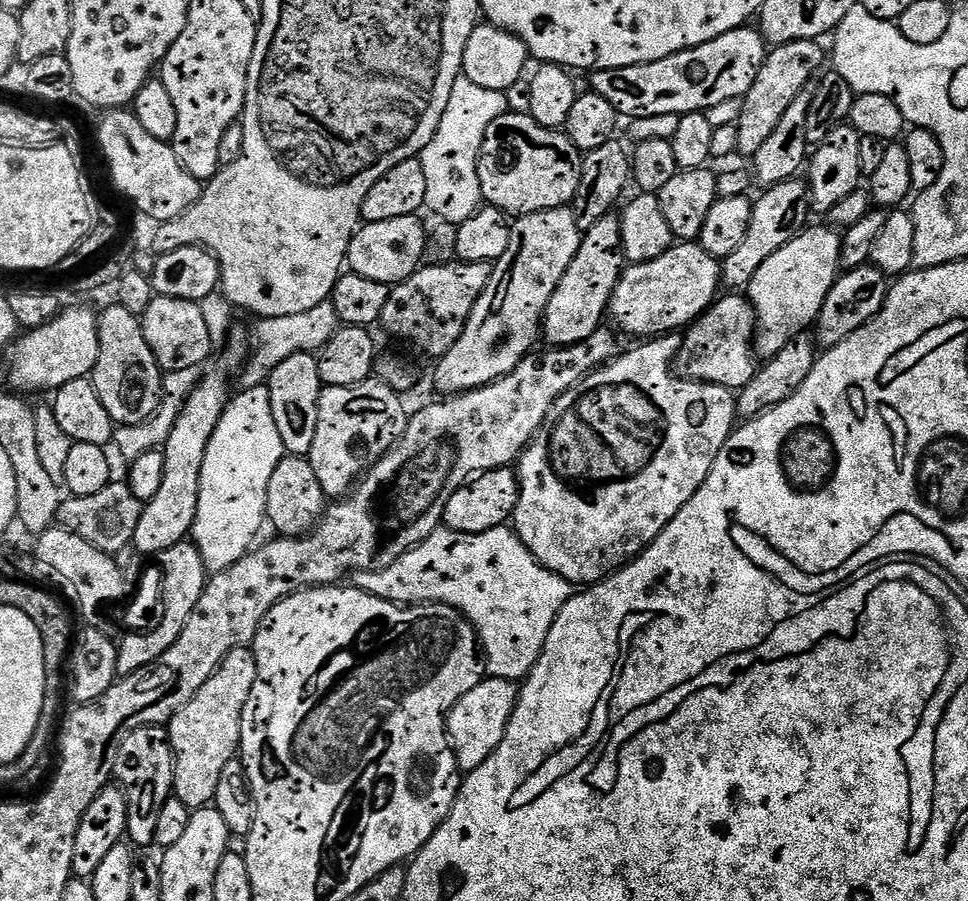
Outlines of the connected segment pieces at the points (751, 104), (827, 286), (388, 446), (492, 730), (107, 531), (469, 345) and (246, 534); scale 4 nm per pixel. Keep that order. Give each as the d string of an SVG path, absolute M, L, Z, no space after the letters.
M795 40L777 44L769 51L768 57L762 62L762 70L758 70L758 78L754 78L754 86L750 86L750 90L739 101L739 116L735 125L738 130L736 151L741 157L756 157L758 150L762 150L762 145L770 139L770 134L774 134L790 102L794 102L794 98L798 98L798 94L809 87L808 79L812 75L815 77L825 67L826 52L820 46L815 40Z
M809 226L778 254L770 254L754 274L746 289L747 299L756 311L754 348L761 357L778 356L795 336L807 333L817 323L826 296L841 275L842 236L835 227Z
M379 378L358 386L325 387L321 391L318 431L306 459L314 466L318 482L322 482L325 497L349 495L360 477L399 442L410 419L409 409L404 409L400 400L403 400L401 393Z
M485 678L470 694L466 694L448 713L448 739L452 742L452 752L456 755L461 773L473 772L502 742L506 726L516 709L518 684L514 680Z
M153 450L142 454L142 458L131 461L129 468L132 468L128 472L129 489L124 484L113 482L105 484L102 490L98 490L98 494L69 495L61 499L55 523L78 534L80 538L86 538L90 546L103 552L117 554L116 552L122 551L124 547L127 549L134 538L134 530L138 530L138 518L144 512L142 502L152 500L162 487L162 474L166 474L164 453Z
M571 207L542 210L529 216L519 217L512 224L510 246L506 246L506 254L492 264L492 277L482 290L466 326L462 330L462 338L454 342L452 349L446 355L439 357L436 368L436 388L440 394L459 394L472 392L476 388L484 388L493 384L506 374L510 374L533 351L532 348L542 336L544 311L570 262L580 249L581 230L575 221Z
M261 386L258 388L244 388L240 390L237 396L235 393L229 399L226 410L214 430L214 438L210 438L210 446L206 446L206 458L202 462L202 478L200 479L200 493L198 494L198 514L194 518L190 533L191 543L195 544L196 549L202 554L204 565L208 567L209 573L215 574L226 570L230 566L234 566L234 562L238 562L247 552L252 551L254 545L257 543L256 535L259 534L260 527L265 527L266 524L266 517L268 515L268 511L266 510L266 490L270 486L270 477L273 476L274 470L278 470L278 462L283 460L285 455L282 434L278 434L278 426L274 426L274 410L270 406L270 390L266 386Z

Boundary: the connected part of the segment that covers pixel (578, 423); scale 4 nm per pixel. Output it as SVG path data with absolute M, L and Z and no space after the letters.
M665 334L640 342L637 348L623 354L597 368L595 372L578 382L550 410L543 426L536 431L536 437L524 450L518 461L518 479L520 481L520 501L514 517L514 531L521 542L536 556L537 562L567 580L573 586L591 586L608 579L620 571L625 564L636 559L649 544L656 541L662 530L676 517L678 510L694 498L694 494L706 482L710 470L714 466L714 458L718 458L718 450L727 442L738 424L736 396L733 389L723 388L718 384L702 384L698 380L685 380L674 371L673 361L680 353L681 337L676 334Z

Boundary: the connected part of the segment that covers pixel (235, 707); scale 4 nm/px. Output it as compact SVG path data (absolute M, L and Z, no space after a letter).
M251 647L230 650L206 686L202 686L202 690L198 690L198 694L194 694L194 698L190 698L190 702L186 702L186 706L168 721L167 743L172 749L176 769L172 790L175 799L181 800L187 808L206 808L215 801L222 770L238 756L242 710L246 710L246 698L250 698L250 690L254 690L257 678L258 662Z

